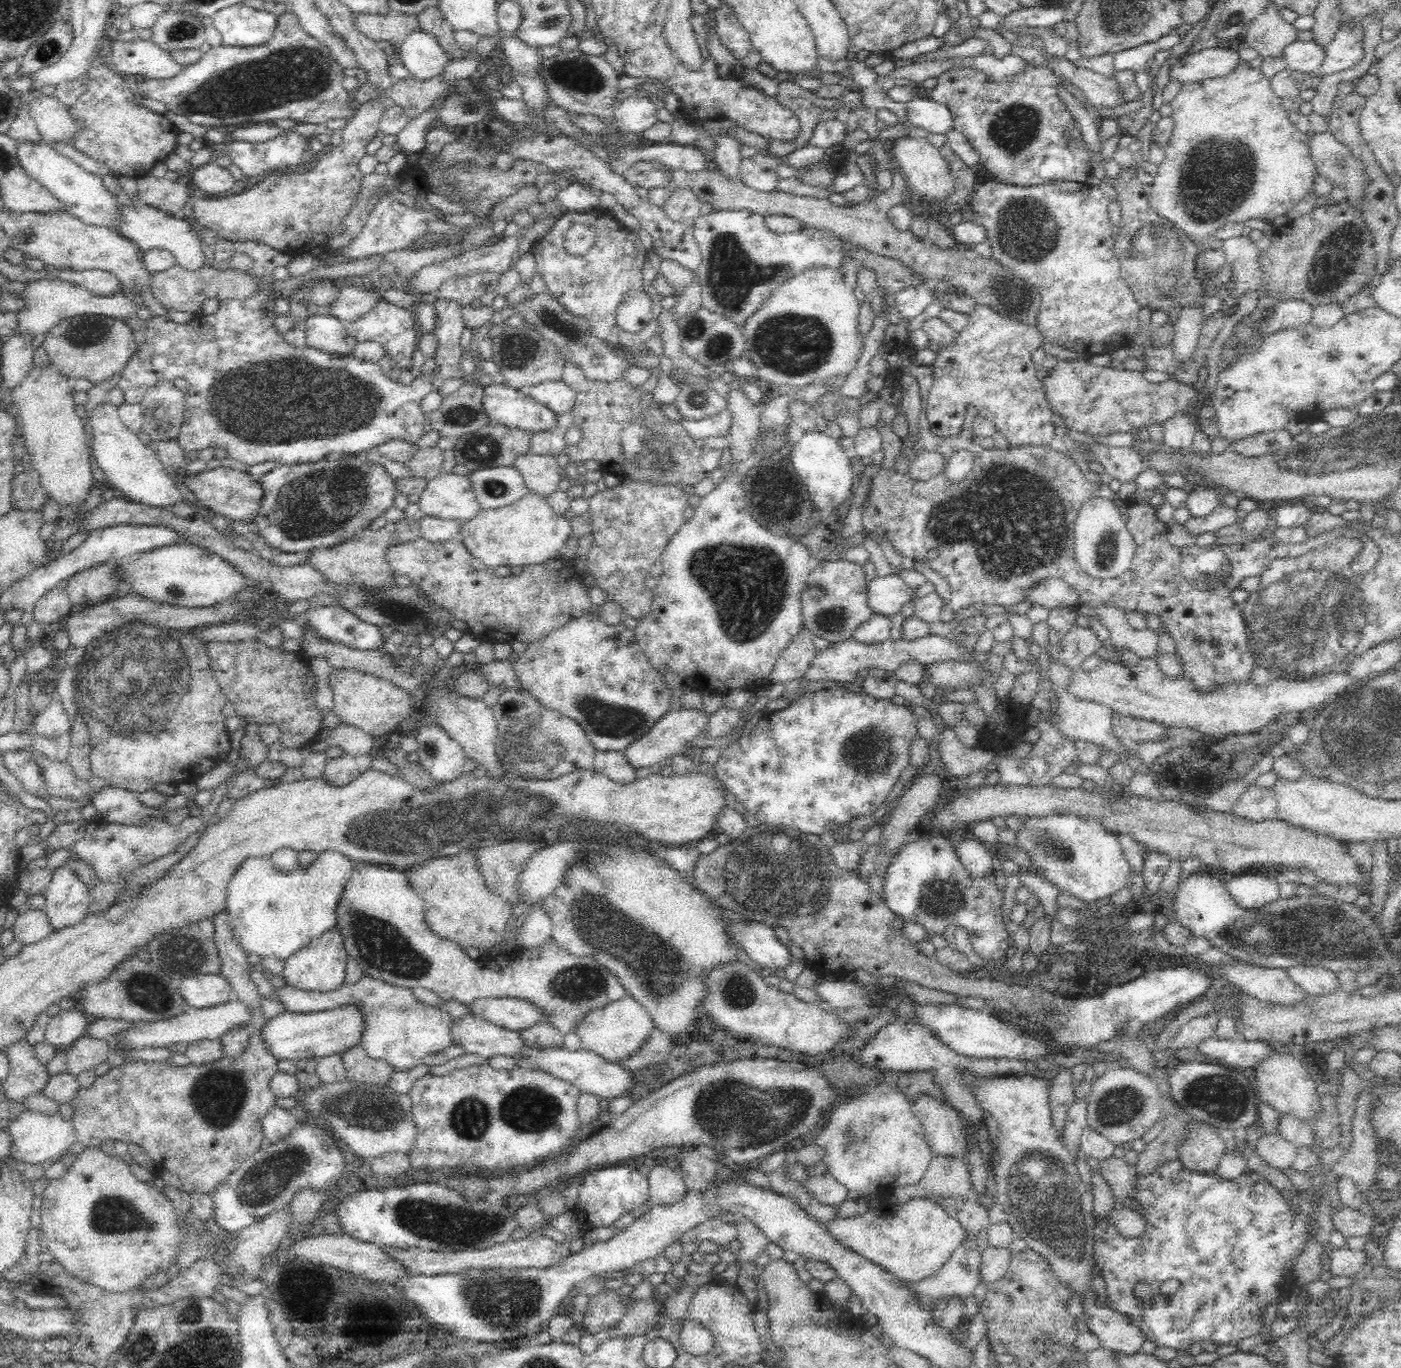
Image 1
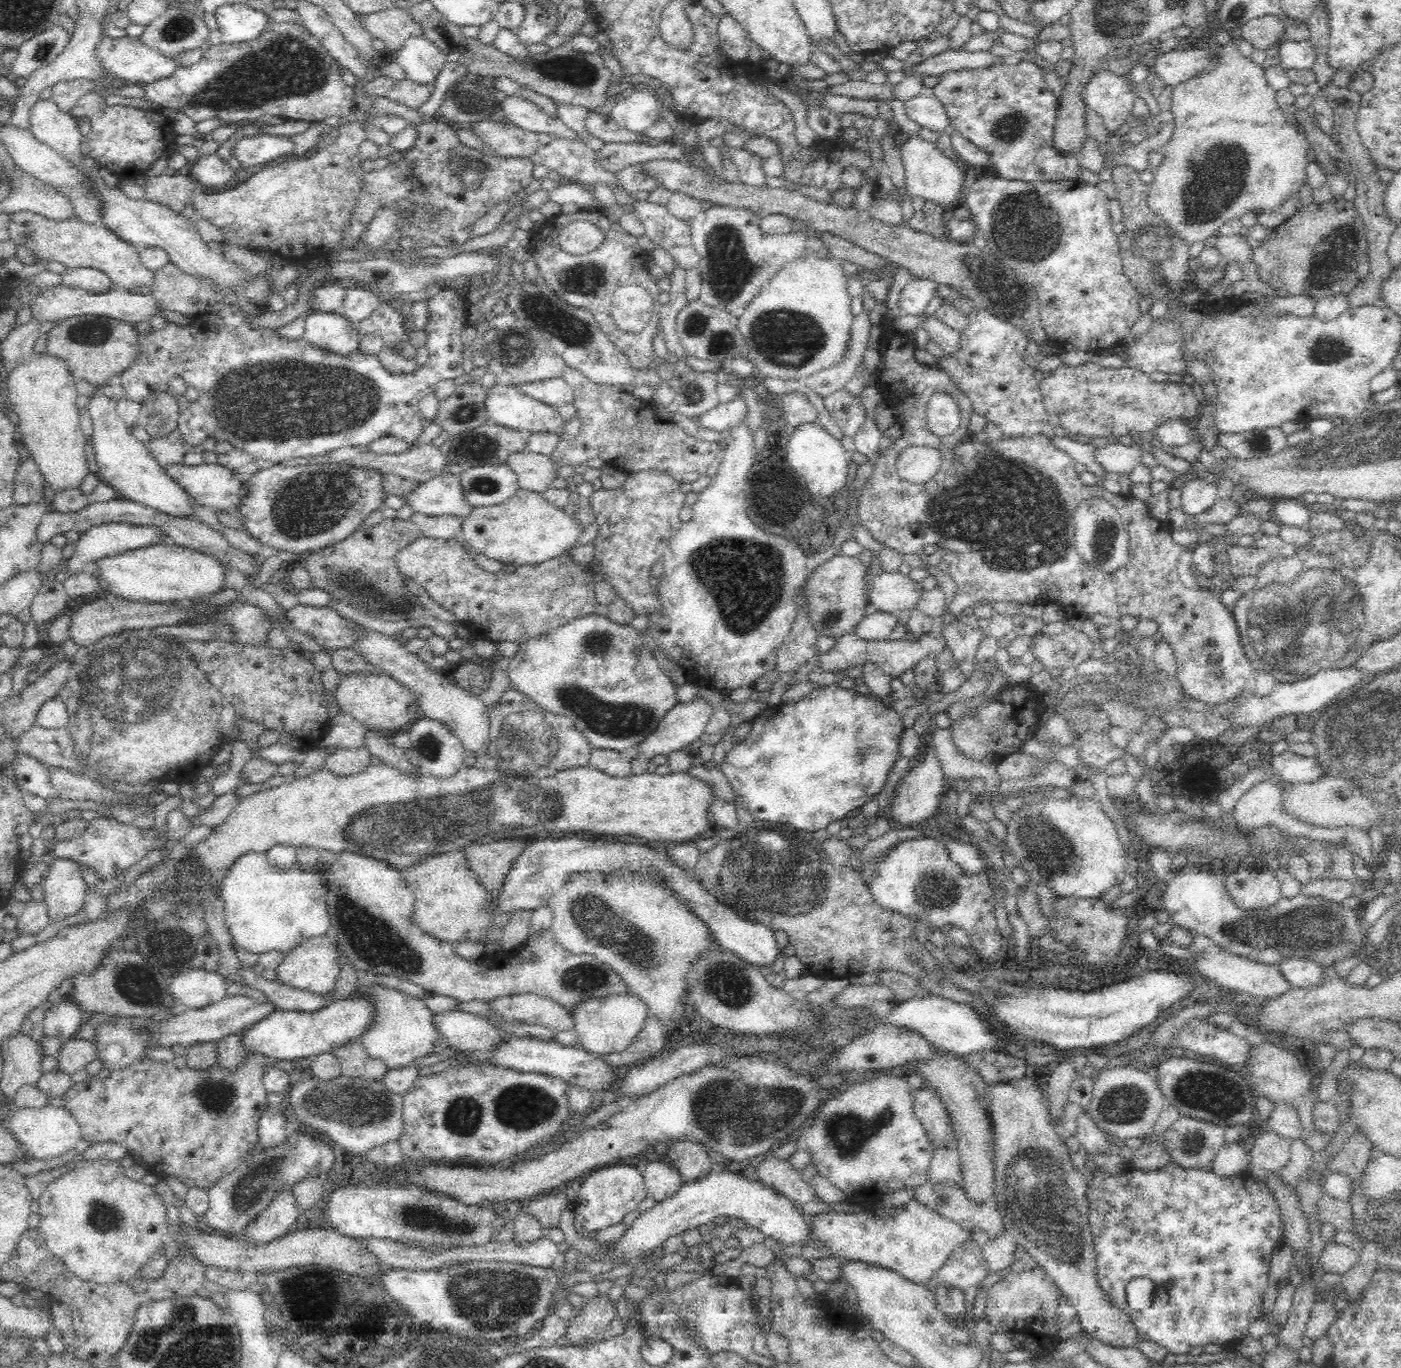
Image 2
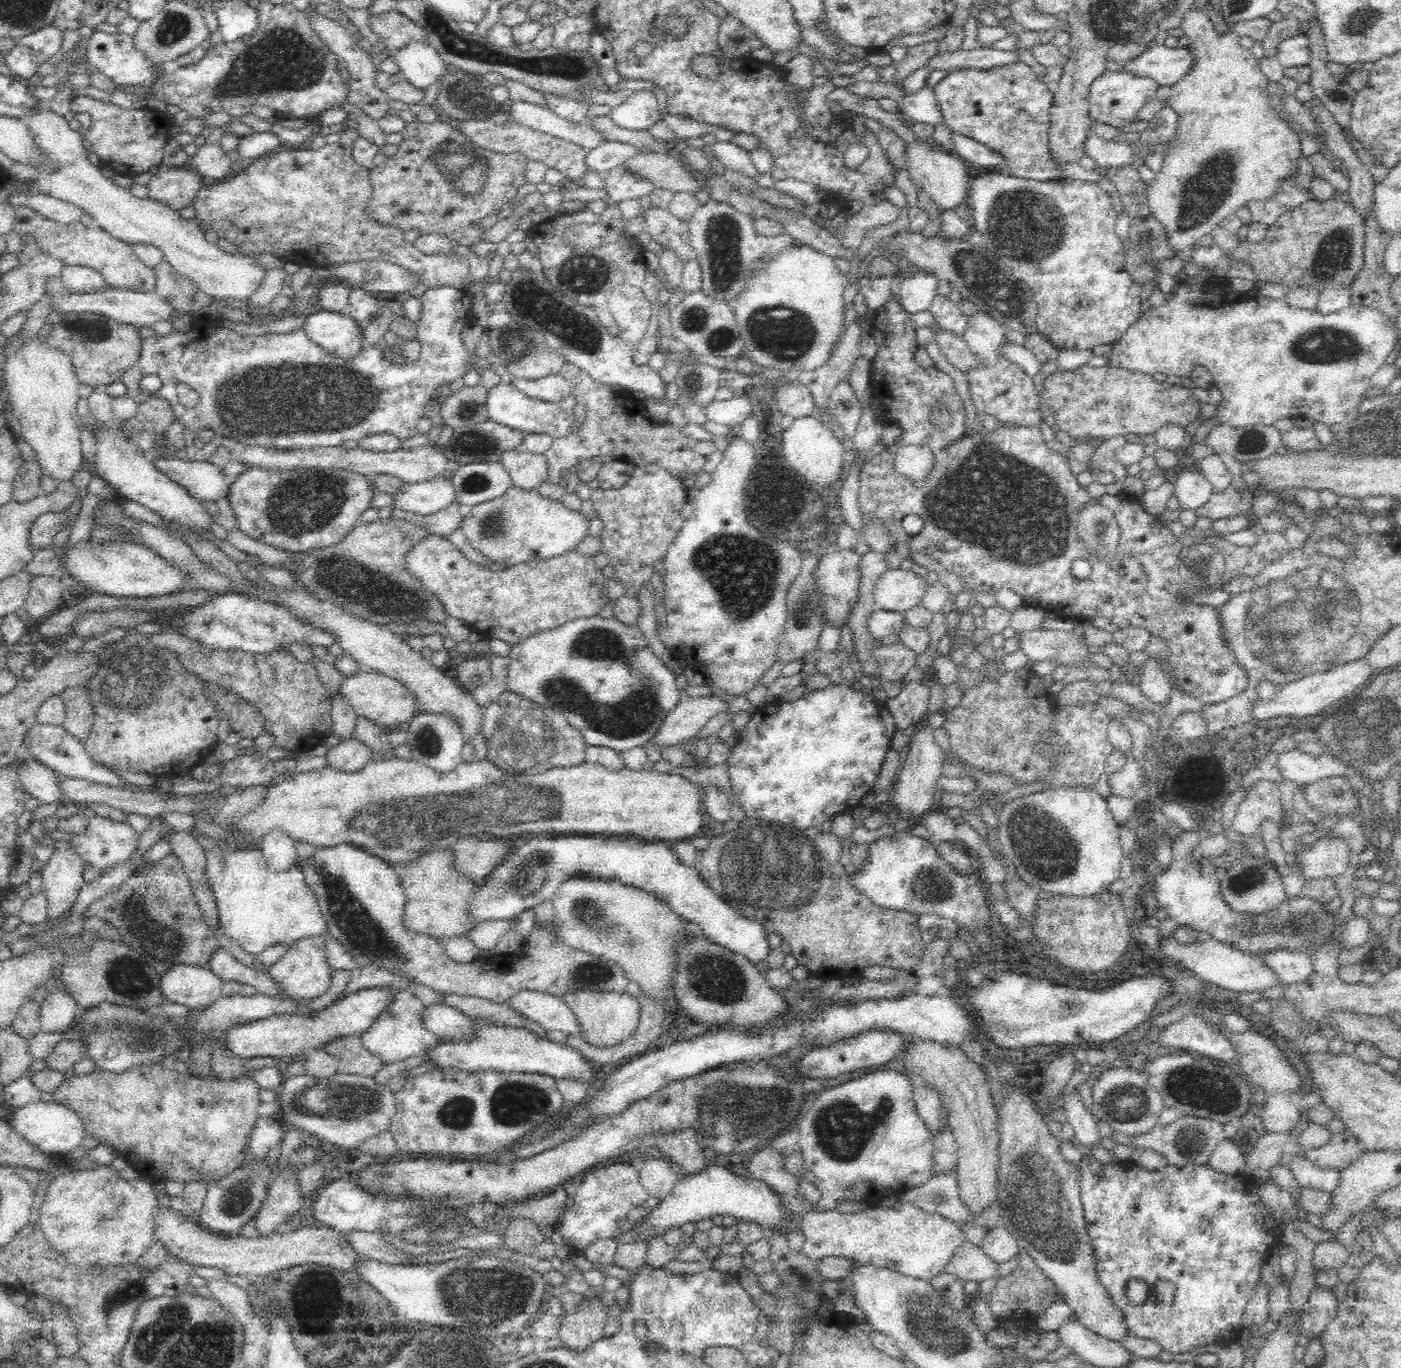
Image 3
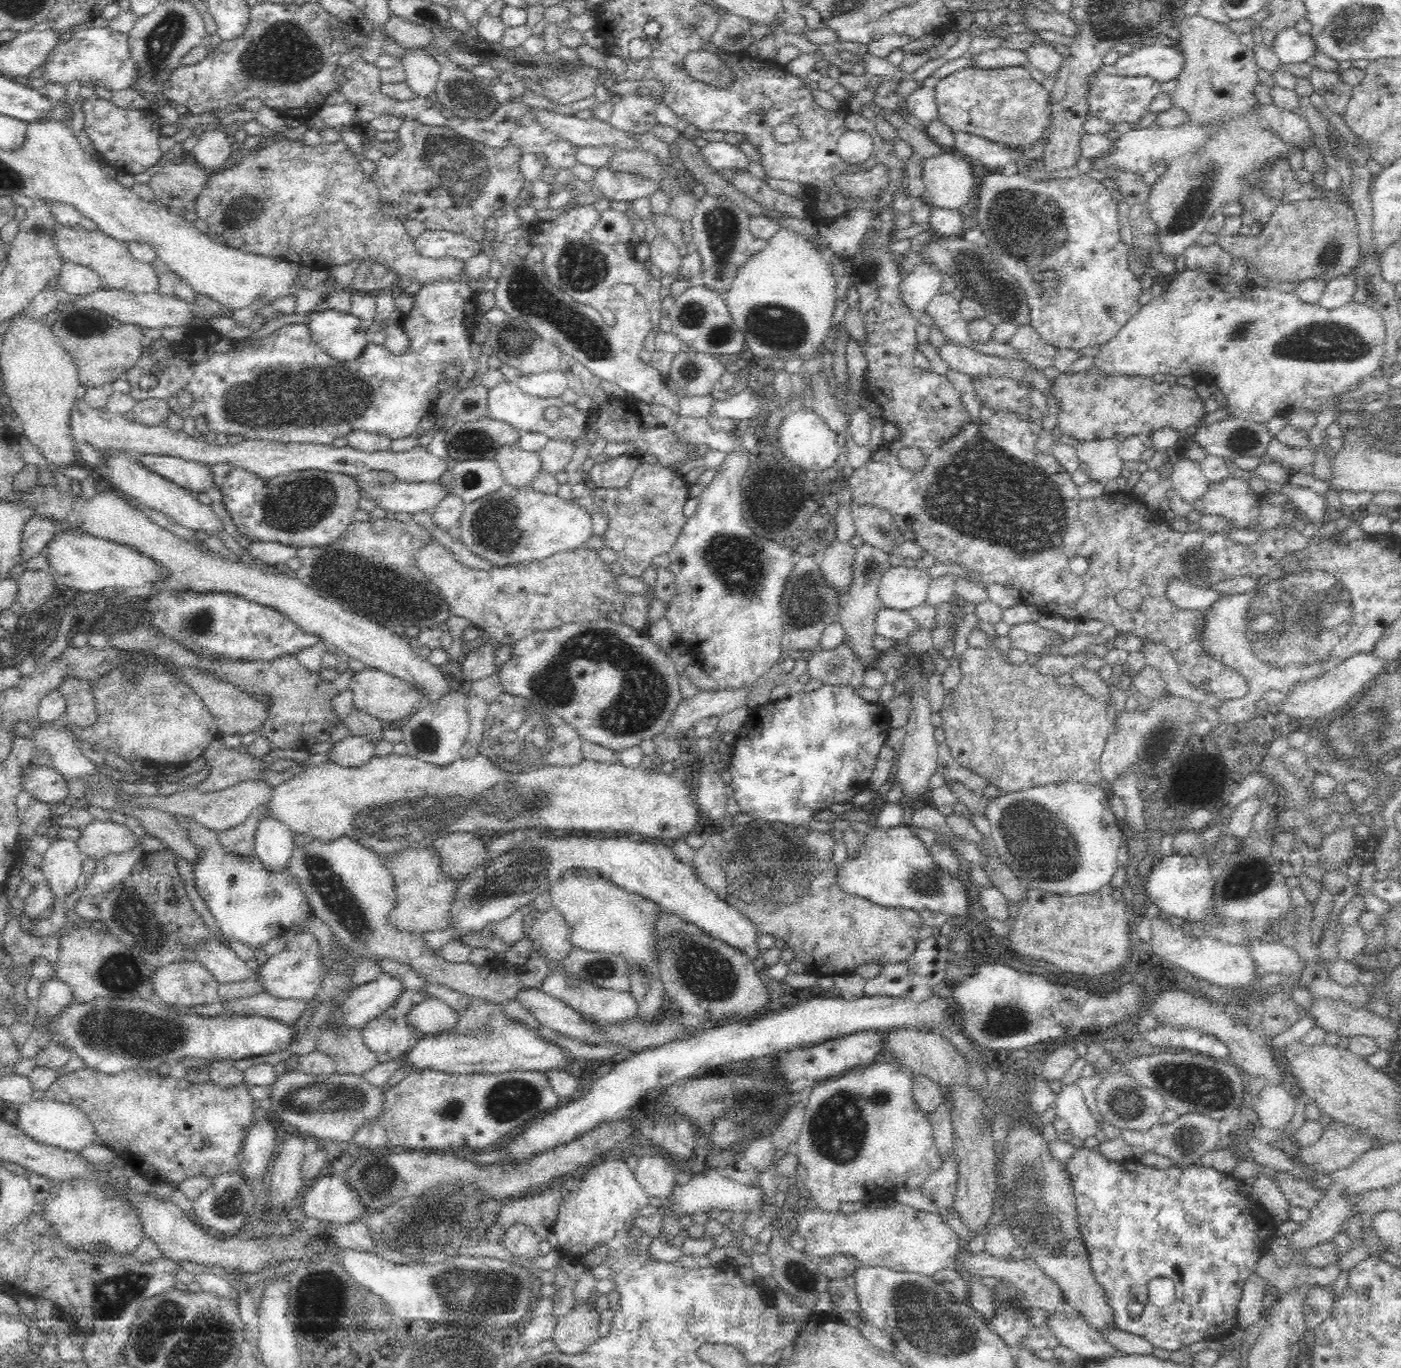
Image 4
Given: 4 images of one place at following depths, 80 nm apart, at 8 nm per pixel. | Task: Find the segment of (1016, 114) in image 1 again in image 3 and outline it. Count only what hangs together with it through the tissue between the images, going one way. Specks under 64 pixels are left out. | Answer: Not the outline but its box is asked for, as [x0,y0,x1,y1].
[934,61,1064,181]

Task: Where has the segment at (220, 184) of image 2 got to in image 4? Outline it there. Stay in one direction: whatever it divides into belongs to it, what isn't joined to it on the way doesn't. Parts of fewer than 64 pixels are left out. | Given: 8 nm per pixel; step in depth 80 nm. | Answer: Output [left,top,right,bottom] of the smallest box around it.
[191,125,235,174]

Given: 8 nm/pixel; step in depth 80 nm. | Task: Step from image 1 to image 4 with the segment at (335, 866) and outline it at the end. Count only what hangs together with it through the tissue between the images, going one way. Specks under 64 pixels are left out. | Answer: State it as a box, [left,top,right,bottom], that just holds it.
[187,817,314,951]

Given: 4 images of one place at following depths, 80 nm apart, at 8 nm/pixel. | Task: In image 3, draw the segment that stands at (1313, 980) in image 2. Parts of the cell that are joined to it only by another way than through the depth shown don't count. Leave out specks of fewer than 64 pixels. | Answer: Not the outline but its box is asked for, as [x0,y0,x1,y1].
[1256,947,1313,985]

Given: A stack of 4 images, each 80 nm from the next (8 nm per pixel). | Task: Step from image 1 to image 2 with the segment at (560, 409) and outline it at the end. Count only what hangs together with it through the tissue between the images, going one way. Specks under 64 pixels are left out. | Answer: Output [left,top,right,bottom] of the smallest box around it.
[516,377,573,410]

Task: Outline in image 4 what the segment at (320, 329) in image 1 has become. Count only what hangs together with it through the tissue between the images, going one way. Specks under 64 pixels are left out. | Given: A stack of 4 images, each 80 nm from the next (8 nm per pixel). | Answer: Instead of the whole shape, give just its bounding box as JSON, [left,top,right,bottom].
[307,307,370,361]

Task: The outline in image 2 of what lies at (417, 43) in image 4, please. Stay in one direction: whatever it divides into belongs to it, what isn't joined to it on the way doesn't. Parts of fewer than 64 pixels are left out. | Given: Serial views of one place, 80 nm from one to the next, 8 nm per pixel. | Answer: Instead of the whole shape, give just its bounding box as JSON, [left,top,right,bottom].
[360,4,423,50]

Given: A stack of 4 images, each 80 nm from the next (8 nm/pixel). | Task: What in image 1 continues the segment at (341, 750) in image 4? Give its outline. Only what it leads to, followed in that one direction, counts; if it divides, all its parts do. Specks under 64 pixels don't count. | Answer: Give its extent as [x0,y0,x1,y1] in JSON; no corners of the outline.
[324,753,373,785]

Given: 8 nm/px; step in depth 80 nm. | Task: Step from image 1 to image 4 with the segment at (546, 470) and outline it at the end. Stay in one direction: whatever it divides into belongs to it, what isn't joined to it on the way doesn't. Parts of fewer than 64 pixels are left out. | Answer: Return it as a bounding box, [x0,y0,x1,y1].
[493,445,541,487]

